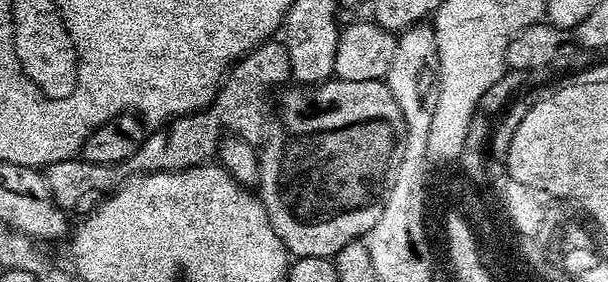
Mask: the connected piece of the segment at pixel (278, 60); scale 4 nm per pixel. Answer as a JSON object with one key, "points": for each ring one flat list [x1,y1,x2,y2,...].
{"points":[[283,42,260,43,232,65,224,76,224,82,220,84,216,98,209,106,187,115,175,116,167,125,149,130,141,147,123,163,96,164,81,157,49,163,43,177,48,183,55,205,68,217,87,217,109,195,141,175,203,167,217,154,220,140,225,133,242,137,242,141,253,145,259,144,265,138,264,126,268,119,270,123,268,102,272,99,272,90,280,86,283,88,283,83,291,79,290,53]]}

